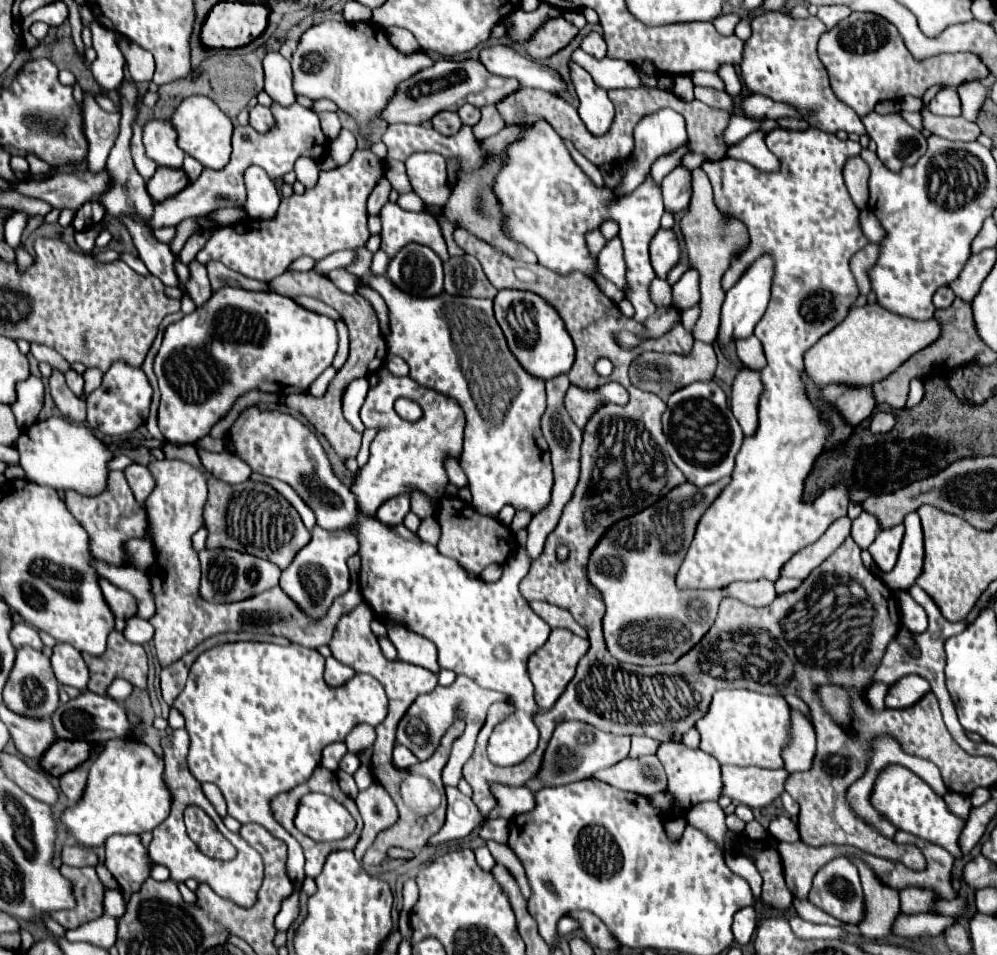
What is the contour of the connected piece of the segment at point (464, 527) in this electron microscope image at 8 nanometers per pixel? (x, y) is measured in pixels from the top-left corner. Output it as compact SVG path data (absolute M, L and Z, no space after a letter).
M443 497L435 517L441 527L441 539L439 539L437 549L443 555L459 561L469 573L479 575L491 563L503 565L515 549L515 537L507 525L503 525L495 517L479 515L471 505L465 505L457 497Z

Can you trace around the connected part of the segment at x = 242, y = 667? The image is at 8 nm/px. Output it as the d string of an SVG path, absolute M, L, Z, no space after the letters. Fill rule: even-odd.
M241 641L241 643L227 643L227 645L217 645L205 653L199 655L199 659L193 663L191 667L191 673L189 673L189 679L187 679L187 685L185 689L179 693L179 697L173 701L173 707L183 715L185 719L185 729L191 737L191 745L189 745L189 753L187 753L187 765L189 765L189 771L193 773L193 777L197 777L197 781L201 783L215 783L225 801L227 801L227 811L231 817L235 817L239 823L259 823L263 827L267 827L275 837L281 837L289 851L287 851L287 873L289 873L289 879L293 881L295 887L299 887L305 879L305 871L303 871L303 851L301 851L301 845L297 843L297 839L283 829L281 823L275 821L269 805L271 805L271 799L277 797L277 793L285 793L289 789L293 789L295 785L301 785L305 783L311 773L315 771L315 767L319 765L321 761L321 751L331 745L331 743L343 743L345 737L351 733L351 729L359 723L369 723L371 727L377 727L385 717L387 717L387 711L389 711L389 705L387 705L387 695L383 691L383 687L379 685L377 679L373 679L371 675L365 675L365 673L357 673L351 681L347 681L345 685L341 687L329 687L323 679L323 667L325 667L325 659L323 655L317 651L317 649L305 649L303 645L287 645L287 647L281 647L281 645L273 645L273 643L253 643L253 641Z

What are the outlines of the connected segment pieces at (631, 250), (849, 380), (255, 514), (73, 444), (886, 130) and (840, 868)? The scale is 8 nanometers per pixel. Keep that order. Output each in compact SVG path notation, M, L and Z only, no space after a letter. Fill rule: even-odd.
M545 119L533 121L533 123L525 123L521 125L523 133L511 141L499 155L499 171L493 179L491 191L499 201L499 209L503 213L503 233L507 237L511 237L511 241L517 241L521 245L525 245L527 249L531 249L537 259L539 265L555 271L557 275L569 275L575 271L581 271L589 277L593 277L593 257L589 253L585 235L593 229L599 229L599 225L603 221L615 221L619 225L619 237L625 249L625 261L627 261L627 279L629 279L629 295L627 299L633 303L635 315L633 319L637 323L647 321L653 313L655 313L655 305L649 299L649 283L655 277L651 263L649 263L649 241L651 237L657 233L659 229L659 221L663 215L663 199L661 199L661 189L647 177L647 181L643 185L639 185L633 193L629 195L615 195L613 189L609 187L597 187L583 171L579 165L575 165L573 157L569 155L563 139L551 129L551 125Z
M877 303L857 307L849 311L837 329L829 331L805 353L805 373L817 385L873 385L875 381L889 377L889 373L893 373L905 359L927 347L937 337L939 323L935 319L913 321L889 313Z
M207 475L209 497L203 509L203 521L207 529L207 549L233 549L249 553L259 559L275 563L279 569L287 569L297 551L311 539L299 513L271 487L263 483L245 481L229 485Z
M63 417L37 421L21 433L17 449L21 455L19 465L23 467L25 477L37 485L47 485L61 491L73 489L87 497L103 493L107 485L107 461L113 457L113 453L107 451L103 441L99 441L87 427L79 423L71 423Z
M869 113L863 119L867 135L877 143L877 157L889 171L899 171L903 165L913 165L927 149L921 131L909 127L897 113Z
M839 857L835 861L829 861L825 867L821 867L813 877L809 901L815 907L819 907L821 911L833 915L835 919L841 919L849 925L857 925L863 917L863 889L861 889L859 873L857 873L855 865L849 859Z

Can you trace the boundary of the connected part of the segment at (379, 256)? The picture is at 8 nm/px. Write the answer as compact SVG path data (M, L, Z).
M379 249L371 261L371 275L385 275L387 265L389 265L389 257Z

